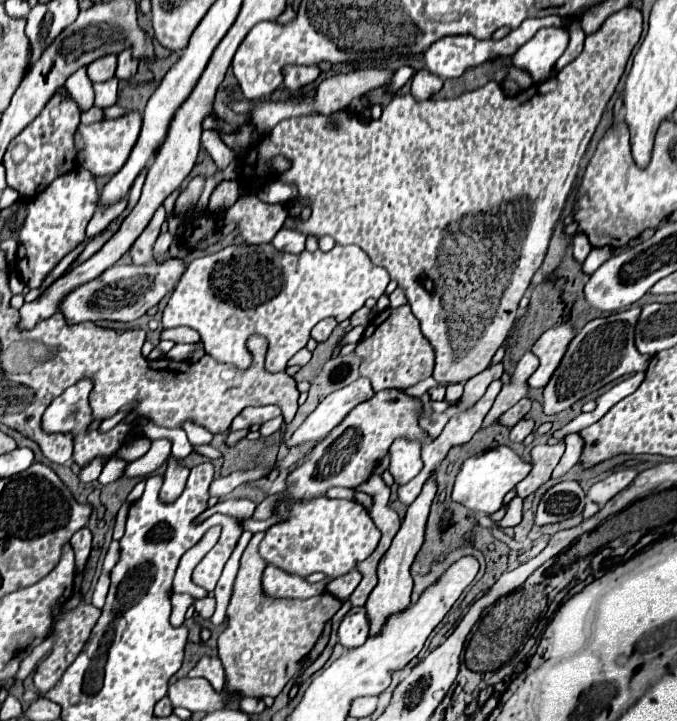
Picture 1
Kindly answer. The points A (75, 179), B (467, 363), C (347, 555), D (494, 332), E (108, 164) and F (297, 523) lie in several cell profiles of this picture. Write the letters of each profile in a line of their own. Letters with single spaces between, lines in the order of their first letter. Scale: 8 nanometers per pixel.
A
B D
C F
E

